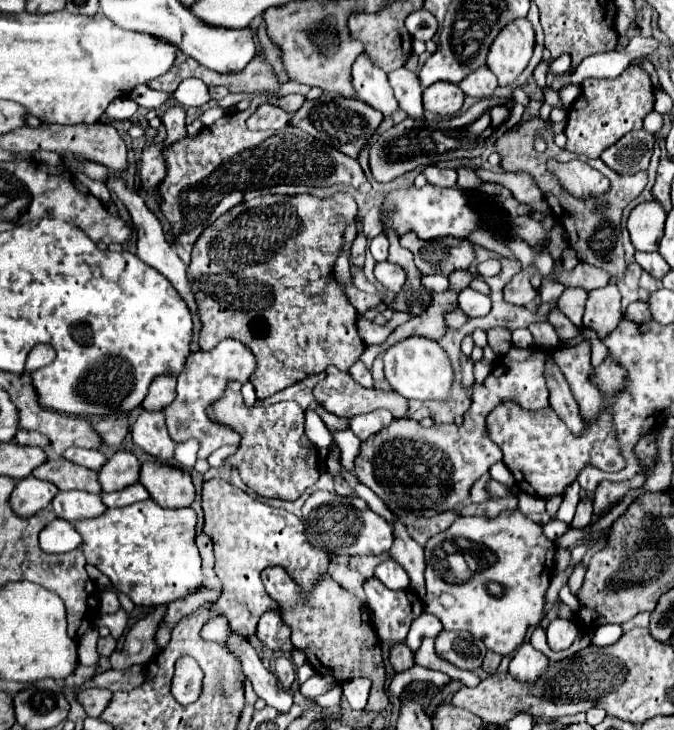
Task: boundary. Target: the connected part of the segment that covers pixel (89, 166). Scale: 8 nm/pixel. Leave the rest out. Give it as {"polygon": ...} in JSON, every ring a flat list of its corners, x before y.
{"polygon":[[87,161,83,169,85,169,85,173,87,173,89,177,93,177,93,179,101,179,101,181,103,181,103,179,107,177,107,169,105,169,103,165,97,165,97,163]]}

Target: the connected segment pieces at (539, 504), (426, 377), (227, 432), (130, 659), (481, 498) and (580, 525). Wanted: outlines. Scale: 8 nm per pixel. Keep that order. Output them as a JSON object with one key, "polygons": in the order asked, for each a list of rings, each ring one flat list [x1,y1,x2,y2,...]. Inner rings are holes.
{"polygons":[[[523,492,517,498,519,510,522,513,543,513,546,511,546,501,543,498,534,497]],[[407,337,389,347,383,355,385,363,385,379,389,385,403,395,405,399,417,401,449,401,451,383,453,383,453,367,445,349,429,337]],[[223,339,211,351,195,351,185,367,185,373,177,377,177,399,165,407,165,419,169,435,175,443,183,443,187,439,199,441,197,459,207,459,215,449,223,445,239,445,241,435,237,435,229,425,217,423,207,415,207,407,219,401,225,395,225,389,231,381,245,383,253,375,257,367,257,357,251,349,245,347,239,339]],[[157,607,151,615,137,621,129,629,129,633,125,635,123,649,113,651,113,655,109,657,111,659,111,669,125,669,129,665,147,663,147,661,153,659,153,655,157,651,155,631,157,631,157,623,165,615,165,609,167,607]],[[489,473,483,475,483,477,474,483,470,490,470,498,472,503,483,503,490,498,489,494,487,493,487,483,489,479,491,479,491,476,489,475]],[[583,497,577,505,571,527,573,529,585,529,591,525,591,521,593,521,593,501,591,501,591,497]]]}

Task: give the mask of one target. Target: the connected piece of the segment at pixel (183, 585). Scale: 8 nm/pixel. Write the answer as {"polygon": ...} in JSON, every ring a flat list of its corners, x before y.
{"polygon":[[145,499,121,509,107,509,101,517,83,519,73,525,83,537,83,553,89,565,95,565,101,573,105,573,113,581,115,589,129,595,135,605,157,607,185,599,197,593,203,585,201,557,195,545,195,523,197,515,191,507,163,509,153,499]]}

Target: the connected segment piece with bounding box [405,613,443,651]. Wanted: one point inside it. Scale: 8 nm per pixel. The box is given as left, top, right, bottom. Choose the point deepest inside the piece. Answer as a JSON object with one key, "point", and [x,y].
{"point":[427,625]}

